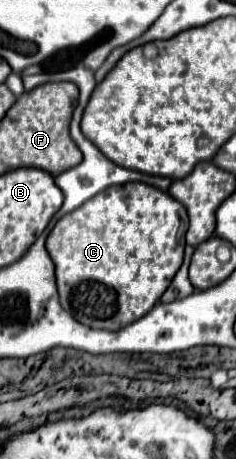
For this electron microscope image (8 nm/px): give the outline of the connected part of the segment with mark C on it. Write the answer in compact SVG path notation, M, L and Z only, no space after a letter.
M146 183L116 185L98 193L80 209L64 215L46 239L46 249L56 265L56 283L62 307L76 321L94 329L118 331L132 321L138 321L154 307L180 269L184 259L186 227L188 215L184 205Z

